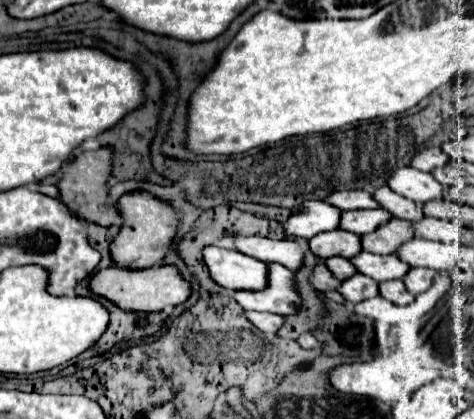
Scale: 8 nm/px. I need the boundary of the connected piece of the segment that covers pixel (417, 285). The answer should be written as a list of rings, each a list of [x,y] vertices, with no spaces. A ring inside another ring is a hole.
[[[410,268],[408,276],[404,276],[404,284],[408,288],[408,292],[412,292],[414,296],[426,292],[430,286],[432,286],[432,280],[434,280],[434,270],[430,268]]]

